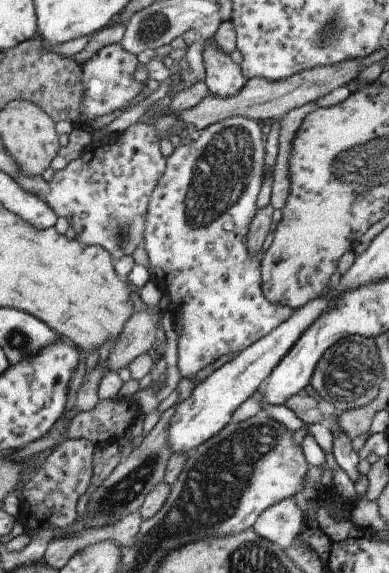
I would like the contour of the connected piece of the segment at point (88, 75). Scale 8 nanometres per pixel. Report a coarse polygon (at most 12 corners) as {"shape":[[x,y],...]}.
{"shape":[[119,43],[81,65],[78,123],[127,106],[144,90],[137,55]]}

